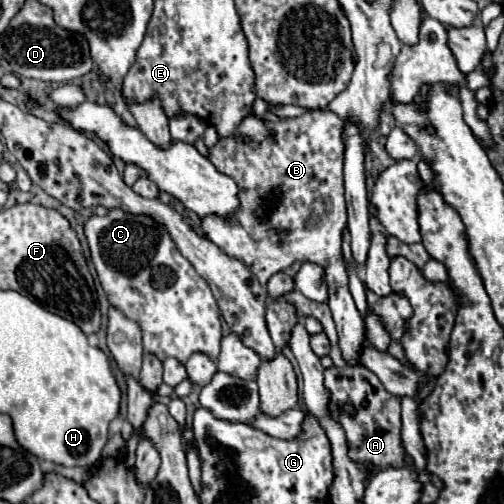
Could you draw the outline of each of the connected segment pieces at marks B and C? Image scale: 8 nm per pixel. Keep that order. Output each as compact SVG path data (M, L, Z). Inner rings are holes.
M312 110L298 118L286 118L280 122L264 122L260 118L246 118L238 128L242 136L250 138L250 144L238 142L236 138L218 140L218 144L210 150L208 160L224 174L232 176L242 190L242 214L230 218L230 222L222 218L202 218L204 236L210 238L224 254L230 258L240 258L242 264L258 278L262 286L266 286L268 278L276 272L284 272L292 266L292 262L318 262L326 270L326 280L330 286L330 310L338 330L338 344L342 348L342 356L348 364L358 364L356 356L362 348L364 340L364 322L360 312L354 306L354 300L348 292L348 272L342 262L342 230L346 228L346 202L344 202L344 186L342 186L342 118L330 112ZM268 130L274 130L274 138L268 136ZM274 230L286 230L286 246L278 242L278 234Z
M110 210L106 216L92 216L84 232L110 304L142 326L146 352L156 354L160 360L174 356L182 364L192 352L206 352L210 358L218 356L222 338L218 304L208 282L182 258L164 226L146 216Z

